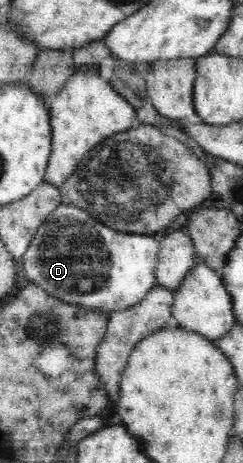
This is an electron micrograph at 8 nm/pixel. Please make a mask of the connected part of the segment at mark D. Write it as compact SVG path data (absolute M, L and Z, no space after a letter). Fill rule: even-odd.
M61 203L36 230L21 265L31 283L72 305L112 313L139 304L157 284L158 236L123 234L93 220L87 212Z

